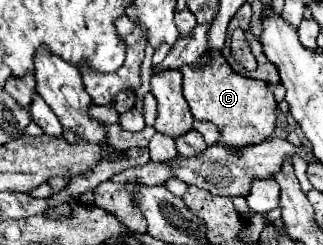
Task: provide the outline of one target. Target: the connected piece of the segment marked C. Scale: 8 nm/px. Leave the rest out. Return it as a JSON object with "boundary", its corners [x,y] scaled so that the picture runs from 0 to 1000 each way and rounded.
{"boundary":[[[669,212],[669,229],[656,229],[656,245],[644,245],[632,278],[588,261],[563,286],[563,302],[563,376],[588,424],[594,473],[607,490],[644,490],[669,506],[681,522],[687,580],[706,588],[724,629],[743,629],[755,604],[805,588],[848,547],[861,433],[824,335],[731,302],[687,212]]]}

